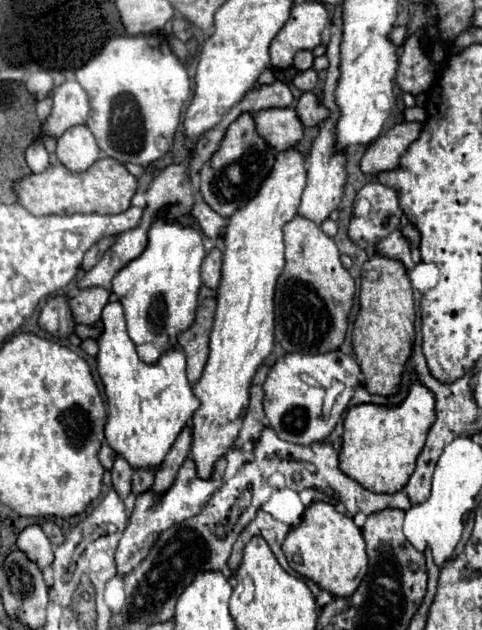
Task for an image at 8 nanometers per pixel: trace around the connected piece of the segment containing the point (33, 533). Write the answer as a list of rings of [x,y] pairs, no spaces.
[[[37,524],[27,526],[17,536],[17,548],[21,548],[29,556],[29,560],[33,560],[41,570],[51,566],[51,562],[53,562],[51,542],[45,536],[45,532],[41,530],[41,526],[37,526]]]

